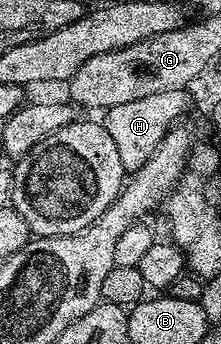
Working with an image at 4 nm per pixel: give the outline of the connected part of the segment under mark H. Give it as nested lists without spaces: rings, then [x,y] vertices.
[[[185,90],[161,91],[136,99],[134,102],[119,104],[103,114],[102,124],[110,131],[110,139],[118,146],[118,159],[122,159],[125,170],[135,171],[143,167],[154,151],[162,143],[162,139],[173,125],[188,109],[188,93]]]

